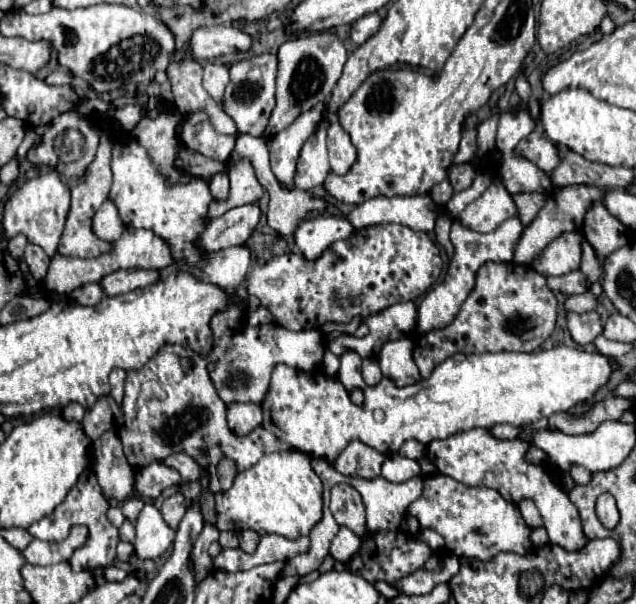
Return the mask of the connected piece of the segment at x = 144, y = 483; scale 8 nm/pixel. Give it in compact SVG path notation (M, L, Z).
M153 461L151 465L139 469L135 479L135 489L145 499L157 499L165 489L171 489L181 481L179 473L167 467L163 461Z

